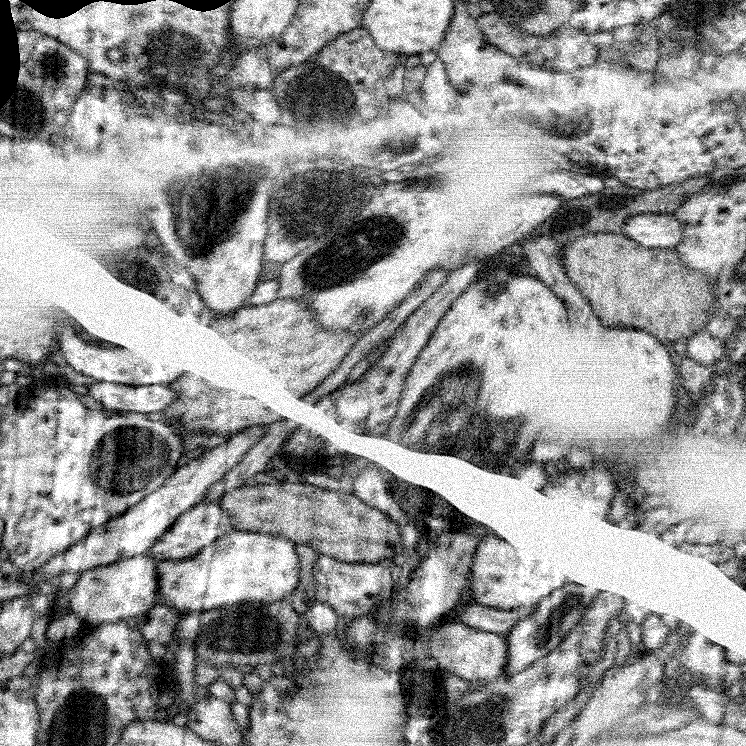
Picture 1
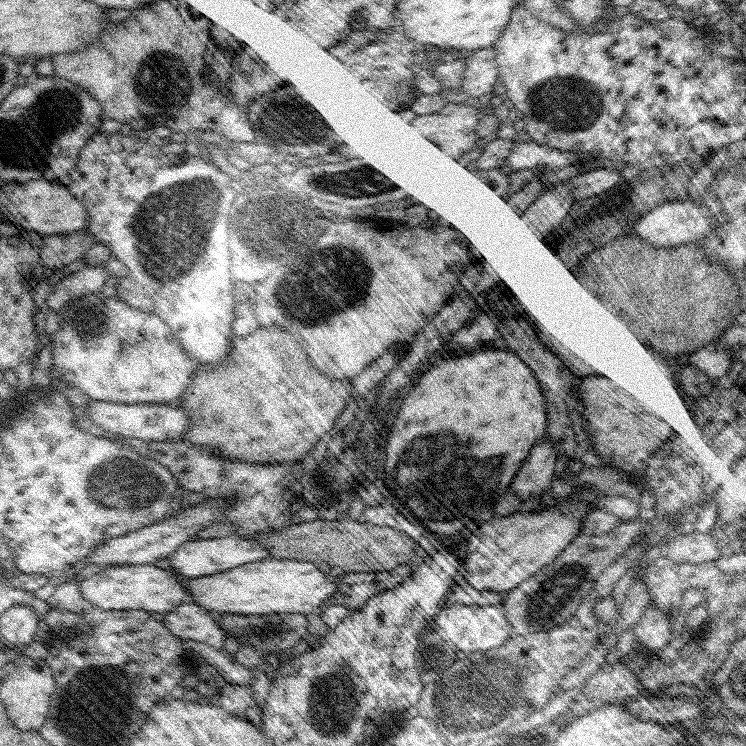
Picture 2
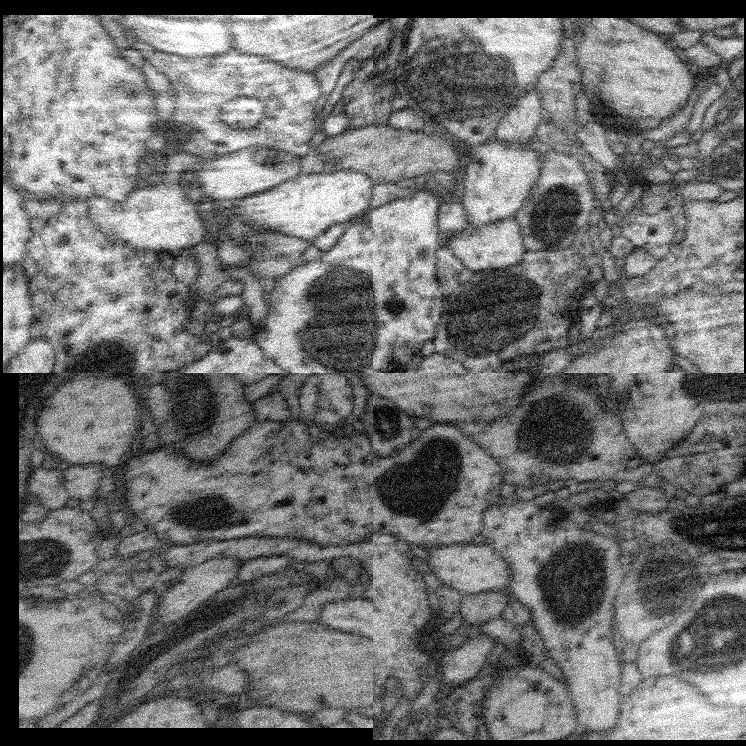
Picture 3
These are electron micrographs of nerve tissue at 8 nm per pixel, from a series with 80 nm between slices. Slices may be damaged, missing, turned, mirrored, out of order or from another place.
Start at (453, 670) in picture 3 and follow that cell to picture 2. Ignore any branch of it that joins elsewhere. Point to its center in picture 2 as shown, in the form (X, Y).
(92, 279)

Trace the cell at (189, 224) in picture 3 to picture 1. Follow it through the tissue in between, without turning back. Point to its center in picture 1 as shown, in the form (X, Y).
(129, 588)

